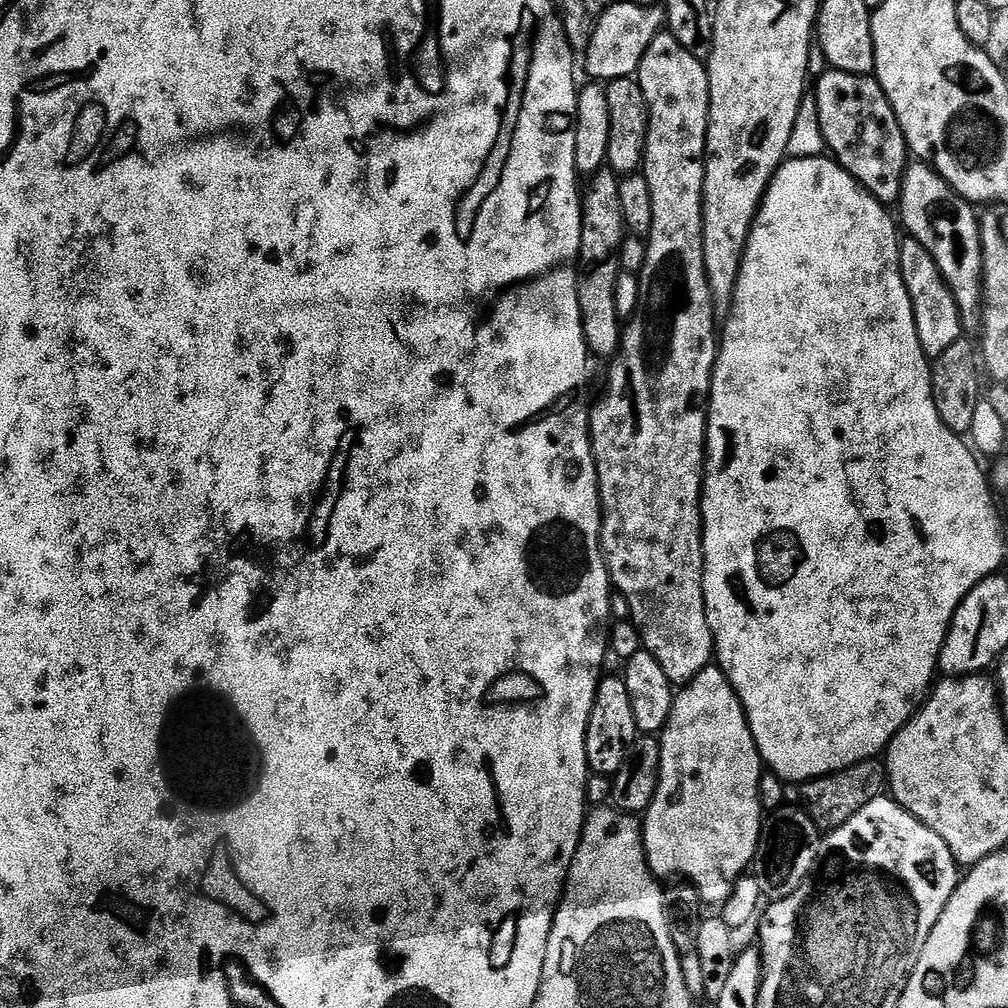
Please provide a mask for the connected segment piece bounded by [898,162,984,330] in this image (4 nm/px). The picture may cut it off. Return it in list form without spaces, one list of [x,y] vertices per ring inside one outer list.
[[[912,162],[905,168],[900,183],[899,208],[903,231],[905,228],[904,232],[916,239],[934,260],[934,265],[952,291],[963,327],[975,329],[984,295],[984,267],[980,246],[982,224],[976,221],[977,209],[957,194],[932,165],[923,162]]]

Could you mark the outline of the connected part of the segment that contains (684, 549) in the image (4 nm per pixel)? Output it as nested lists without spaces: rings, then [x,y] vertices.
[[[661,30],[650,42],[640,63],[638,73],[640,89],[648,103],[648,137],[644,143],[644,163],[642,174],[650,186],[650,202],[654,206],[652,225],[646,237],[648,249],[644,252],[644,269],[638,272],[640,297],[631,319],[623,325],[620,349],[612,369],[608,372],[608,385],[596,405],[591,405],[588,426],[592,437],[592,457],[596,460],[596,485],[600,488],[600,549],[604,551],[604,562],[608,565],[608,575],[615,591],[624,597],[628,604],[628,616],[638,630],[643,651],[658,658],[658,666],[666,672],[666,678],[674,686],[690,683],[714,660],[712,631],[706,622],[704,605],[704,541],[700,523],[700,493],[704,470],[704,437],[708,430],[706,415],[706,393],[710,388],[712,366],[716,363],[718,351],[718,324],[711,320],[714,305],[710,286],[704,269],[704,158],[708,146],[708,107],[710,106],[710,86],[705,61],[690,54],[674,38],[671,32]]]

